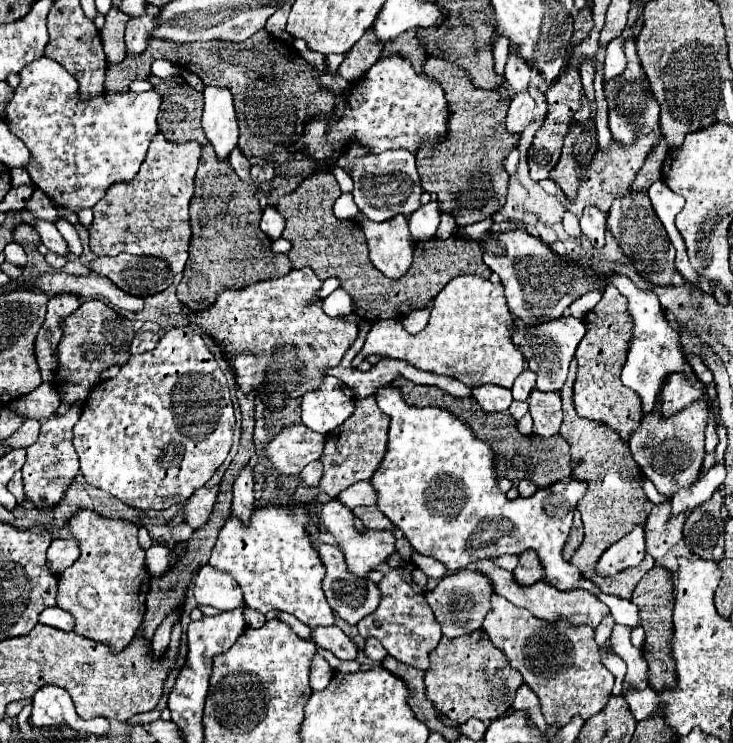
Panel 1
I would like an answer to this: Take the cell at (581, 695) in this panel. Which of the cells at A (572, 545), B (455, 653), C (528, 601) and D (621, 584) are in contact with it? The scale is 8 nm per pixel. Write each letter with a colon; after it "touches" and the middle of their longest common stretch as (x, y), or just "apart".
A: apart
B: touches (503, 654)
C: touches (538, 617)
D: apart

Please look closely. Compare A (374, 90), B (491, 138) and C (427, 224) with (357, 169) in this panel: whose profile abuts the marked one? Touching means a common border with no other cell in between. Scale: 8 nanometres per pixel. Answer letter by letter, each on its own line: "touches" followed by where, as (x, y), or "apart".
A: touches (393, 148)
B: touches (418, 173)
C: touches (413, 211)

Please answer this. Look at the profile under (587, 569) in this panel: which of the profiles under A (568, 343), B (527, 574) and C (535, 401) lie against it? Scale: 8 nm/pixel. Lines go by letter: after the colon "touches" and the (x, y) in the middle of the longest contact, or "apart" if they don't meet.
A: touches (567, 374)
B: apart
C: touches (561, 409)

